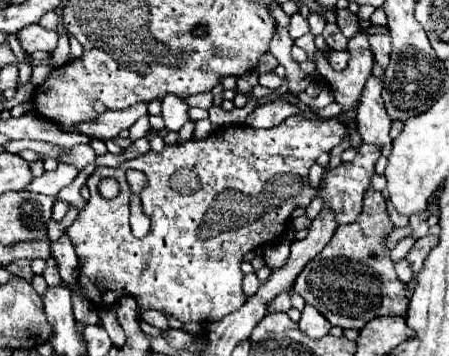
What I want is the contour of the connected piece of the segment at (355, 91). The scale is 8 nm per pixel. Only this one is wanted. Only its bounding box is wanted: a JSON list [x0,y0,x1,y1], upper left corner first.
[292,29,374,111]

